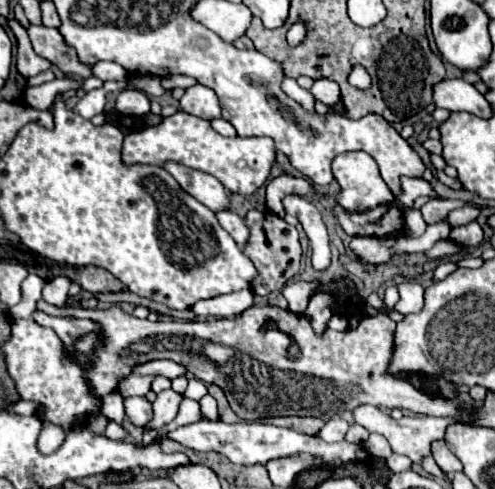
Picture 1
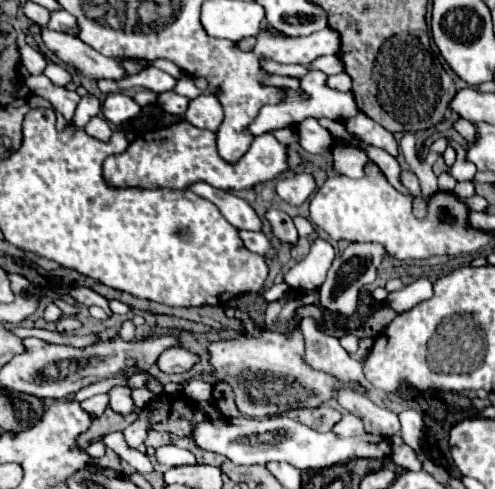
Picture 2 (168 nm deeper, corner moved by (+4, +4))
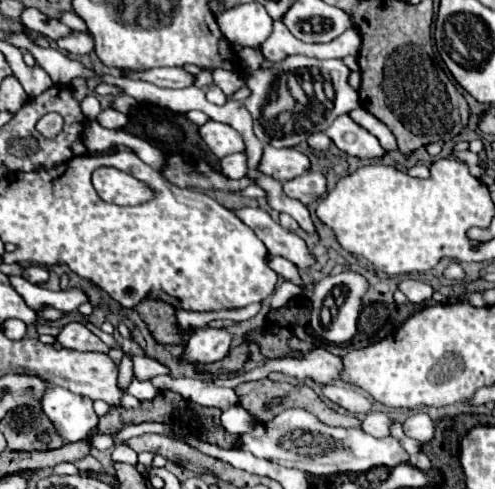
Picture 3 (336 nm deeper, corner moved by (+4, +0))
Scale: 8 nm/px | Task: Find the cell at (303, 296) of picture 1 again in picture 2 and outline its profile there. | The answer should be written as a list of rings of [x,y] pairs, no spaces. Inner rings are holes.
[[[277,282],[277,284],[273,284],[267,292],[263,292],[263,298],[265,298],[267,302],[275,302],[275,300],[281,300],[287,292],[289,292],[289,286],[287,286],[285,282]]]

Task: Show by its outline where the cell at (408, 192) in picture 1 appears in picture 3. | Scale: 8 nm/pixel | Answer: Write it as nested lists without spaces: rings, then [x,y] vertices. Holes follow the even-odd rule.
[[[347,114],[339,116],[325,130],[325,134],[333,140],[333,144],[339,150],[343,150],[349,156],[355,156],[361,160],[373,160],[373,158],[381,158],[385,154],[379,140],[373,134],[369,134],[365,128],[355,124],[351,120],[351,116],[347,116]]]

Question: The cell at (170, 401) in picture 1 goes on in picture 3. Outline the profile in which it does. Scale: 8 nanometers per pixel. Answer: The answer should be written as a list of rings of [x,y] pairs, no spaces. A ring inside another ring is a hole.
[[[117,444],[113,450],[113,462],[125,462],[125,464],[137,464],[137,452],[133,452],[125,444]]]

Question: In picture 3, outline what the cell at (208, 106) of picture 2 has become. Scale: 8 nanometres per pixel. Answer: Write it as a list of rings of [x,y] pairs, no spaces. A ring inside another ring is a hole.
[[[209,120],[207,124],[203,124],[199,128],[199,134],[205,140],[205,144],[209,146],[209,150],[217,158],[225,158],[229,154],[235,154],[235,152],[243,152],[245,150],[245,144],[243,144],[241,136],[237,134],[237,130],[233,130],[227,124]]]

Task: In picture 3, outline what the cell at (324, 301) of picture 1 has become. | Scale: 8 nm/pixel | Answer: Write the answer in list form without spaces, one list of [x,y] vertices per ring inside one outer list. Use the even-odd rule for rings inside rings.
[[[315,348],[299,358],[285,356],[281,359],[270,359],[265,365],[250,371],[243,382],[265,379],[275,370],[299,380],[311,378],[319,384],[329,384],[333,378],[339,378],[341,358],[327,352],[325,348]]]

